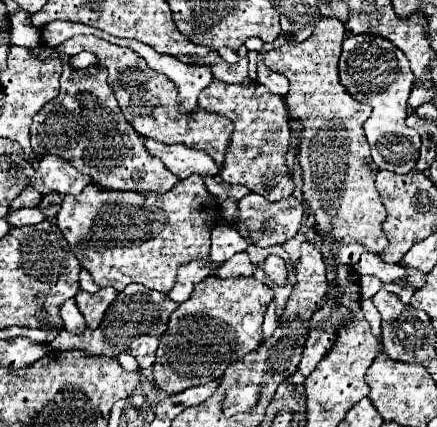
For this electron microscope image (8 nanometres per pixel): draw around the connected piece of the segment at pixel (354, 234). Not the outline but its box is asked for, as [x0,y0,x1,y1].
[265,19,387,253]

